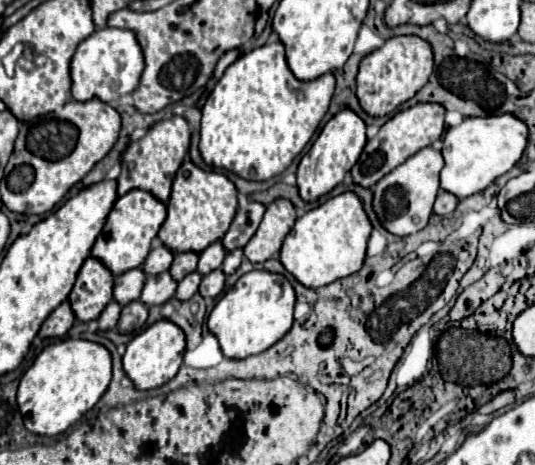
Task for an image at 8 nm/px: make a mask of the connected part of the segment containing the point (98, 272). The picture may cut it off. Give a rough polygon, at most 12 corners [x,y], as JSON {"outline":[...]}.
{"outline":[[88,257],[68,301],[80,321],[112,301],[114,275]]}

